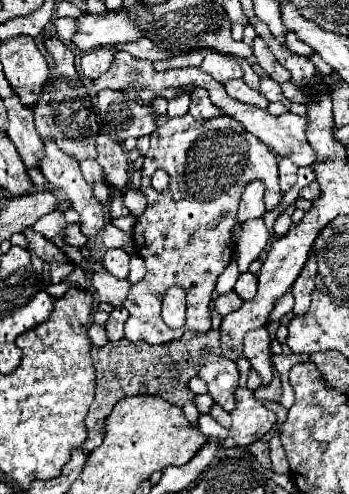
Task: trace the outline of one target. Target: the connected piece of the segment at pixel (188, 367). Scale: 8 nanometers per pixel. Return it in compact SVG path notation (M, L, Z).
M192 331L184 333L182 339L164 343L164 345L150 345L150 343L132 343L130 339L120 339L116 343L106 343L102 347L92 347L92 365L96 369L96 387L94 387L94 403L90 405L88 417L86 417L86 429L88 437L84 441L86 451L90 453L94 447L98 447L104 441L104 421L110 415L114 403L120 397L128 395L160 395L168 403L176 407L184 407L188 401L194 399L194 393L188 389L188 381L196 375L194 363L202 355L204 349L214 349L214 353L220 355L218 349L218 331L208 331L204 335L196 335Z

